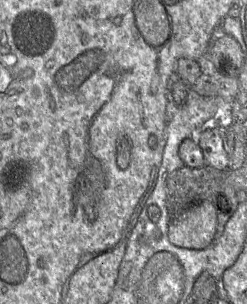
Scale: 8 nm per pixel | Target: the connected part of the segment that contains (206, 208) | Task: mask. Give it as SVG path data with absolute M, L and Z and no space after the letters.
M205 200L172 217L168 239L180 248L205 249L212 244L216 228L215 205Z

